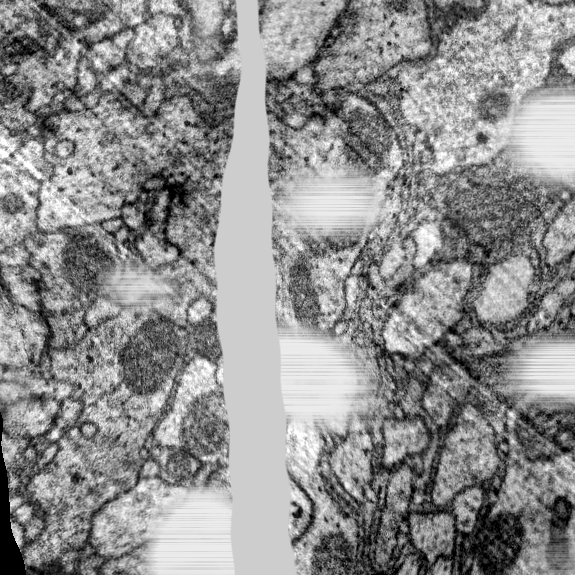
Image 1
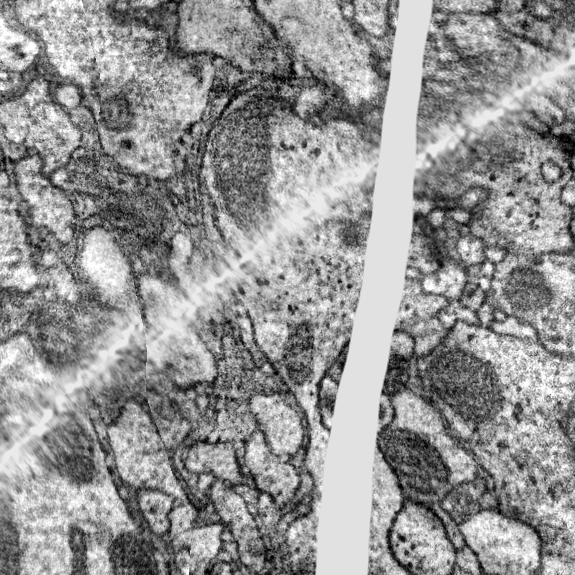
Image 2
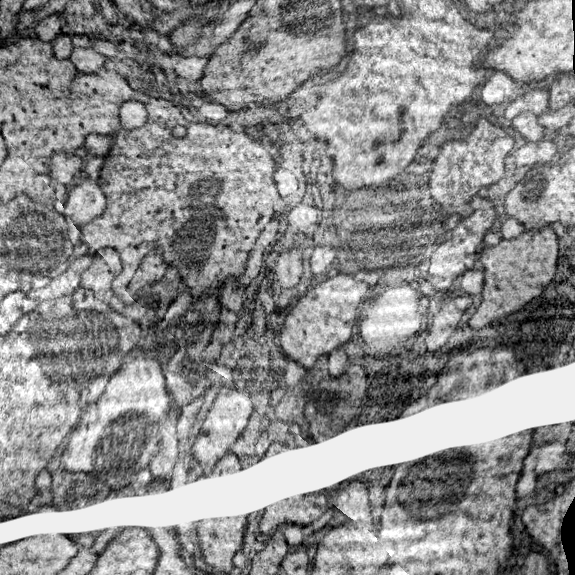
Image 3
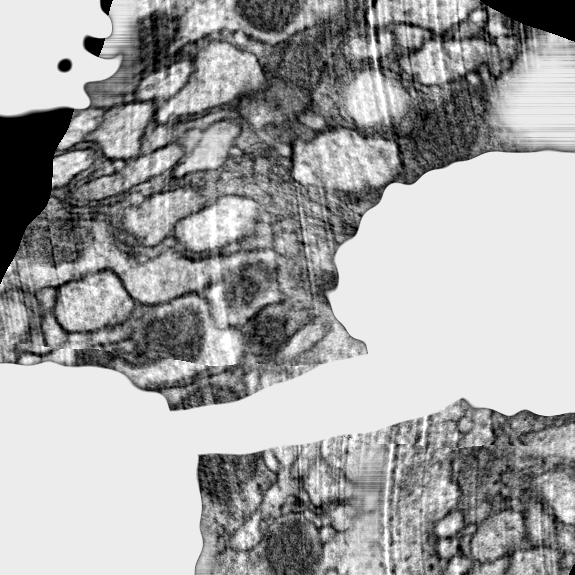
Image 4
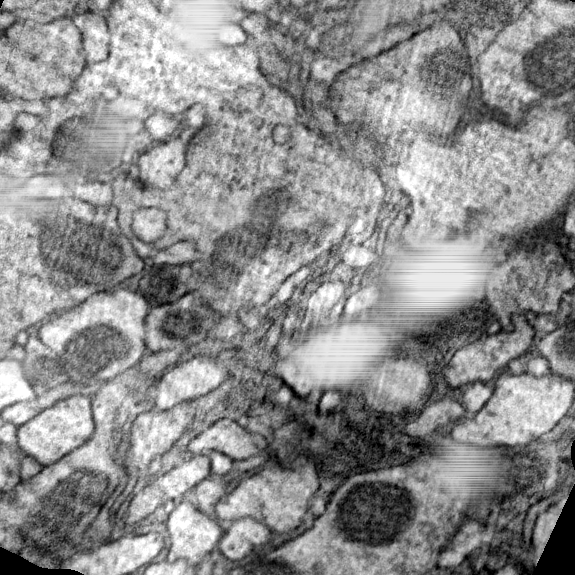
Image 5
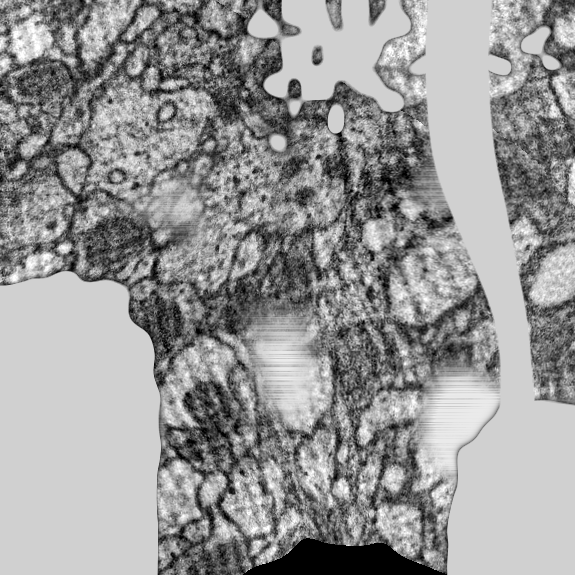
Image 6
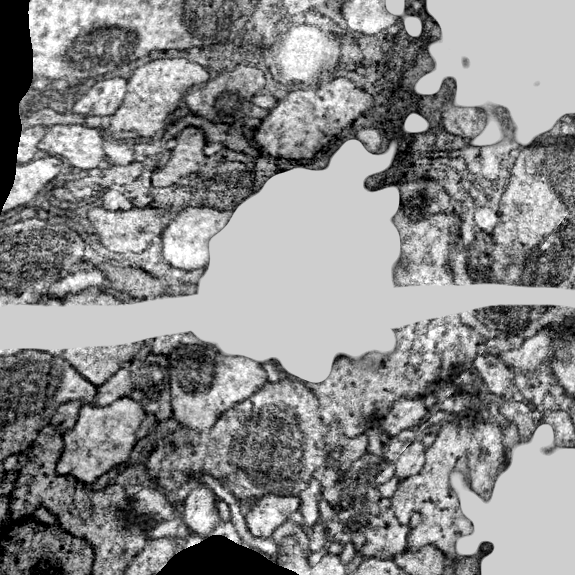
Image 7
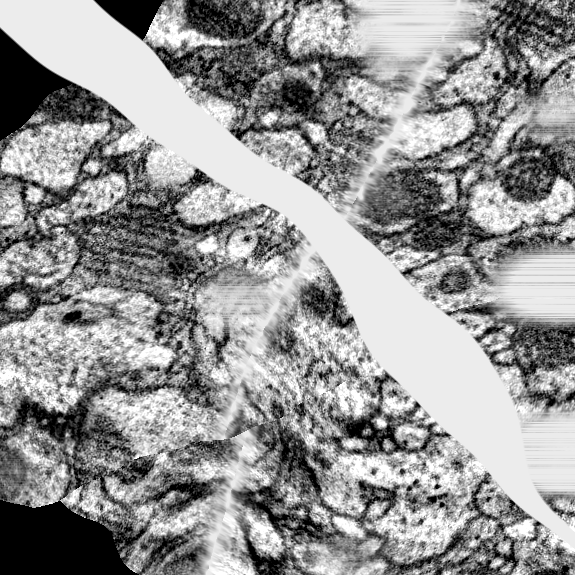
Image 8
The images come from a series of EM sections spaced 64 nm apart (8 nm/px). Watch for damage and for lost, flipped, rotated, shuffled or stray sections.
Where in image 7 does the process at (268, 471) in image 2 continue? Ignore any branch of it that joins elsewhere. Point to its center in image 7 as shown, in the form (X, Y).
(134, 229)

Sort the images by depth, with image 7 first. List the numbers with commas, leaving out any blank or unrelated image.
7, 6, 8, 3, 5, 4, 1, 2

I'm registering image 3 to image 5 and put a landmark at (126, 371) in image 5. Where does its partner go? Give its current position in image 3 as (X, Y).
(164, 445)

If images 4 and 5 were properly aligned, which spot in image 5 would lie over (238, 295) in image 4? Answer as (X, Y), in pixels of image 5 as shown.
(166, 327)

